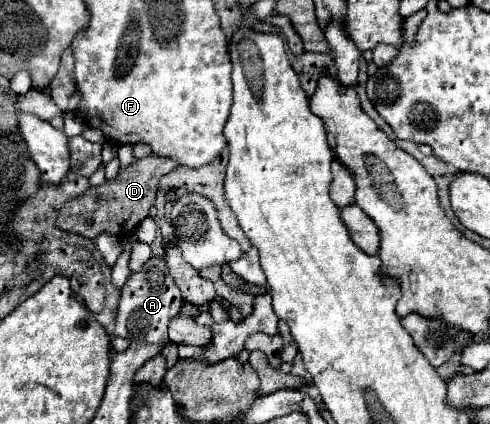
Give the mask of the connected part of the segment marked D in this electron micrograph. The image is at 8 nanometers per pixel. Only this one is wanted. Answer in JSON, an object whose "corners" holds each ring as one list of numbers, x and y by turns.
{"corners":[[153,153,143,159,133,159,133,163,129,167,121,169,113,179,109,179,97,187,89,187,83,195,67,201,59,209,55,225,61,231,77,233,77,235,93,239,93,241,101,233,117,235,119,239,127,239,127,235,131,235,137,229,137,225,149,215,149,209,155,203,159,179,165,173,173,171,175,167,177,167,177,163,169,161,169,157,153,157]]}

